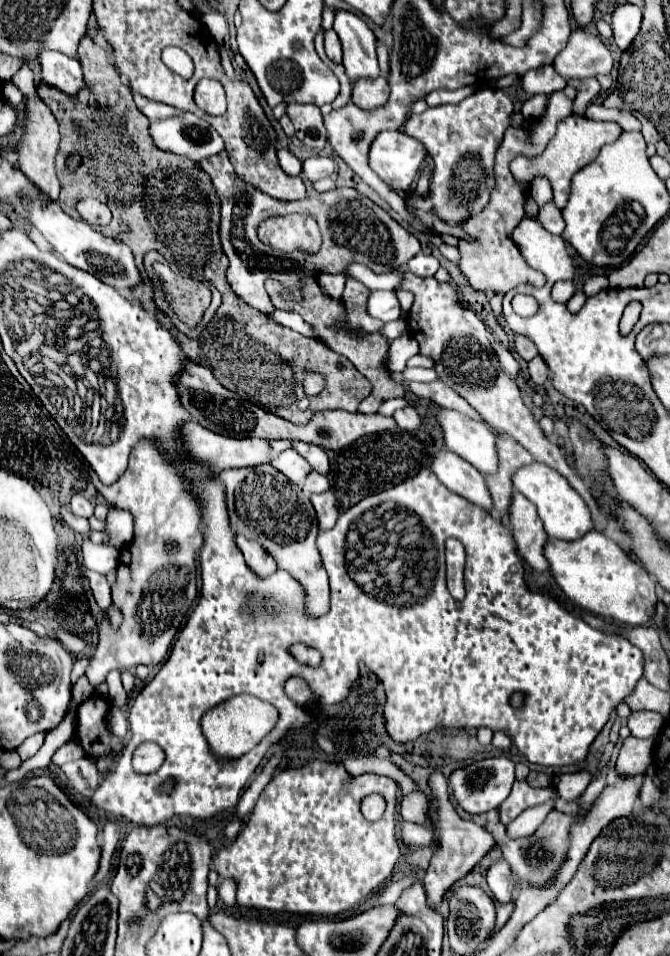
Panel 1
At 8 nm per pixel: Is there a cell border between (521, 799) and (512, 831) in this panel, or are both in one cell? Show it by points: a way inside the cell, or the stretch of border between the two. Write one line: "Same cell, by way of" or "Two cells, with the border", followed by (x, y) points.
Two cells, with the border (506, 826), (529, 807), (548, 800), (554, 800)

